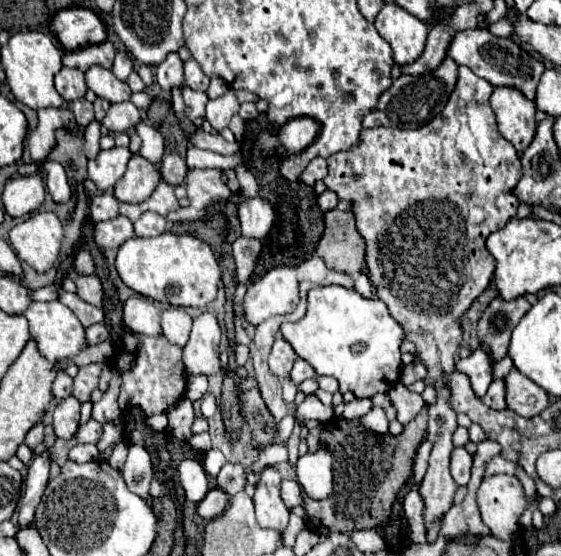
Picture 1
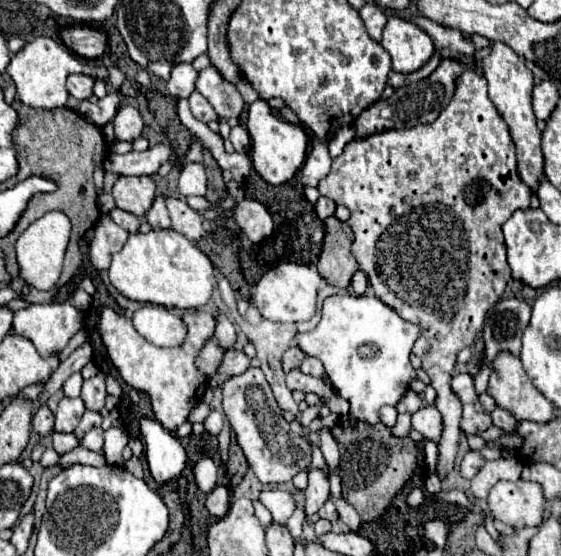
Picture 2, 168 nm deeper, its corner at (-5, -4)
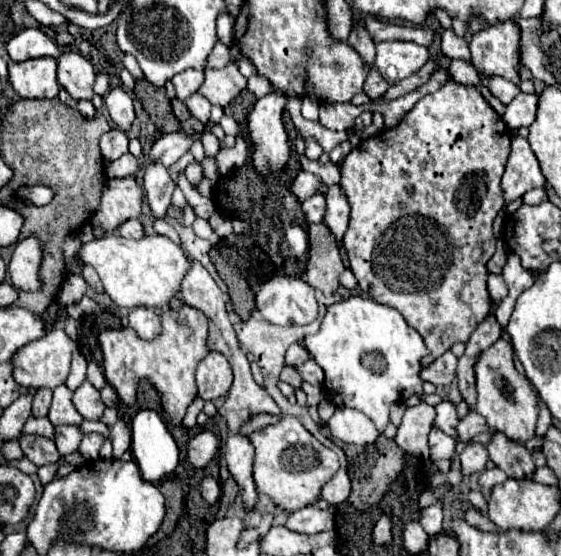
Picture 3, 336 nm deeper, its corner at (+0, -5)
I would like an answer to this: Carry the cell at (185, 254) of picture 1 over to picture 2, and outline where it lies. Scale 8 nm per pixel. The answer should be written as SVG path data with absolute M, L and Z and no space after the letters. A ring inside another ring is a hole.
M173 229L131 235L123 249L115 253L109 267L109 279L125 297L169 309L201 309L211 299L217 285L211 259L187 237Z

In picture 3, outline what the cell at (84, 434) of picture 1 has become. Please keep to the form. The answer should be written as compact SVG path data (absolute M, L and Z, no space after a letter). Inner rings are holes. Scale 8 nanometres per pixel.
M96 432L84 434L84 438L82 438L80 446L78 446L78 452L84 456L84 460L94 462L94 460L98 460L98 452L100 452L100 446L104 444L104 440L106 438L102 434L96 434Z

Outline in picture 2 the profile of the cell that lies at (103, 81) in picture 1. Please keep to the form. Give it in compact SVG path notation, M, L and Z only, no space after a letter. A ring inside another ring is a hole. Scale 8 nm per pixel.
M35 37L33 41L25 43L25 47L11 57L7 73L17 85L17 97L23 105L33 109L57 109L67 105L65 95L65 79L73 73L83 73L93 77L95 81L109 81L109 69L105 65L89 65L77 59L73 51L67 51L62 42L53 41L51 37Z

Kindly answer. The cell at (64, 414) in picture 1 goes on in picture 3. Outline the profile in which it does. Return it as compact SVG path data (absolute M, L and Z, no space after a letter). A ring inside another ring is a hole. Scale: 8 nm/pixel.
M64 384L54 388L54 398L52 398L52 406L48 412L48 420L54 426L58 426L58 424L76 424L78 426L84 420L72 404L72 390L66 388Z

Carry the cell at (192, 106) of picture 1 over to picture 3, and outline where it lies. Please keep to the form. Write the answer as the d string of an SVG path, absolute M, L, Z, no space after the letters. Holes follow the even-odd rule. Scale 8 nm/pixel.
M202 94L190 96L190 98L186 100L186 106L188 106L190 114L192 114L194 118L198 118L200 122L206 122L206 120L210 118L210 108L212 108L212 104L210 104Z

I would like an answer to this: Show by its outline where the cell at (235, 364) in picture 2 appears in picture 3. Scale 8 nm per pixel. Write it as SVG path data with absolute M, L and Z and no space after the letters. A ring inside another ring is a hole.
M210 352L198 364L196 382L198 382L198 396L202 396L204 400L226 396L232 386L232 368L226 356L220 352Z

